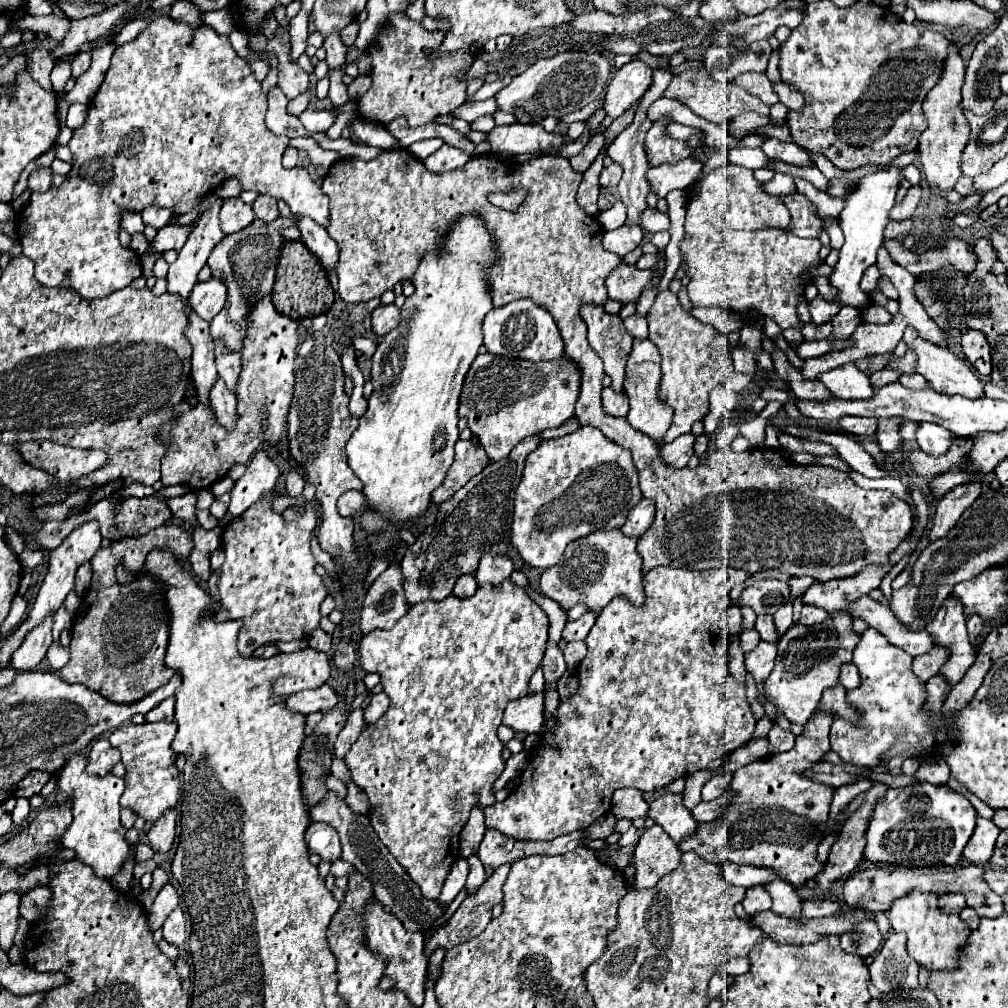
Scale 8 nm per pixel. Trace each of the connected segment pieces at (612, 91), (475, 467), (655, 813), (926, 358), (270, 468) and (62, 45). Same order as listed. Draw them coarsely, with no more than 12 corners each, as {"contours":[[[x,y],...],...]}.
{"contours":[[[637,58],[615,72],[603,100],[611,120],[641,100],[653,70]],[[457,440],[455,460],[433,492],[433,502],[449,500],[471,476],[489,464],[485,450]],[[663,794],[649,816],[679,844],[699,822],[681,794]],[[919,338],[903,340],[917,354],[917,372],[947,396],[983,398],[973,368],[951,350]],[[255,452],[231,490],[229,514],[241,516],[271,492],[279,466]],[[127,4],[103,14],[71,20],[57,48],[49,50],[59,62],[75,56],[85,42],[101,38],[125,14]]]}

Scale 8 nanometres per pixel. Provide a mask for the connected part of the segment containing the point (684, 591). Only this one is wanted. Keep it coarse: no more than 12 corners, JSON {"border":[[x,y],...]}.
{"border":[[657,566],[587,634],[515,840],[585,830],[755,728],[721,614],[743,570]]}

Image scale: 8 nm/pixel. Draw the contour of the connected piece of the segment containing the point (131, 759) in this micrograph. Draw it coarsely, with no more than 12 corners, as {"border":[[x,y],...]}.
{"border":[[175,722],[123,724],[121,806],[155,822],[178,804]]}

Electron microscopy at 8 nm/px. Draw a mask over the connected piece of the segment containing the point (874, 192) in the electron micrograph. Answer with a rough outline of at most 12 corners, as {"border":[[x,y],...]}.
{"border":[[903,168],[869,172],[845,194],[845,244],[831,274],[835,300],[809,304],[815,324],[861,308]]}

